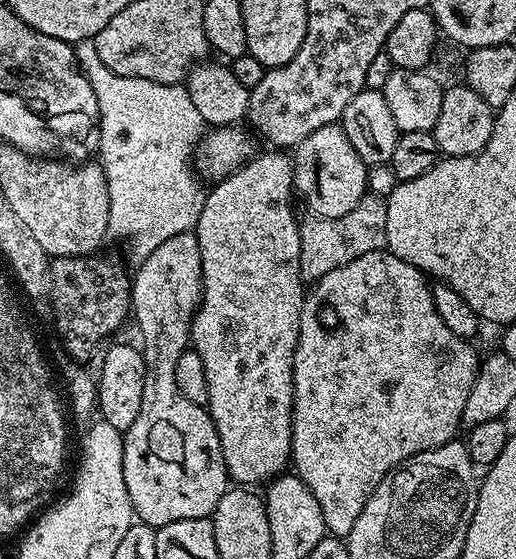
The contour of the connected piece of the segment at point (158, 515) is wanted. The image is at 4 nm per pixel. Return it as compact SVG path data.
M193 231L184 234L176 234L176 238L168 238L161 246L156 246L148 258L144 258L138 265L138 273L133 273L130 285L130 306L132 309L133 323L138 323L138 332L142 335L140 351L146 363L146 373L144 374L144 398L140 402L140 414L136 414L136 422L124 433L122 445L124 446L124 486L128 486L128 498L134 507L135 517L141 523L150 525L157 530L163 528L168 522L180 522L184 518L210 518L216 510L216 502L227 490L228 477L224 466L224 454L220 450L220 438L216 434L216 426L212 422L209 411L203 405L196 402L188 402L184 394L180 394L180 386L176 386L176 361L182 352L187 351L190 344L190 324L198 311L202 299L202 259L200 258L200 246L198 237Z

